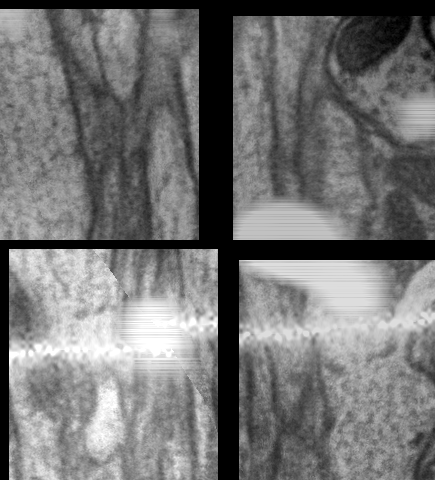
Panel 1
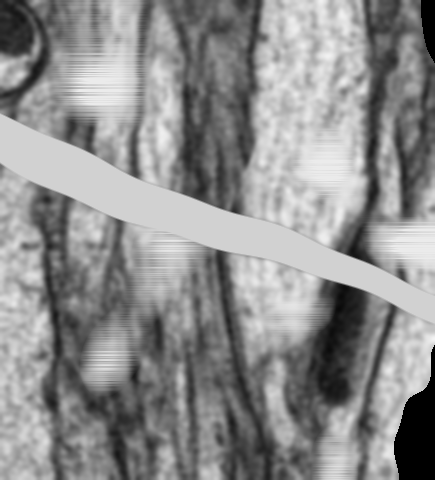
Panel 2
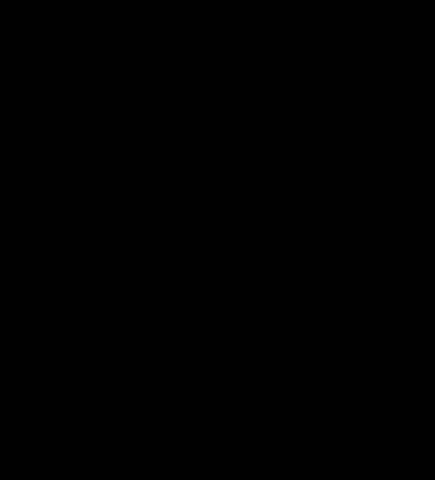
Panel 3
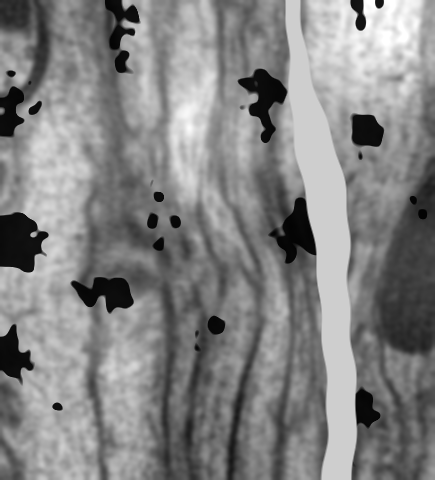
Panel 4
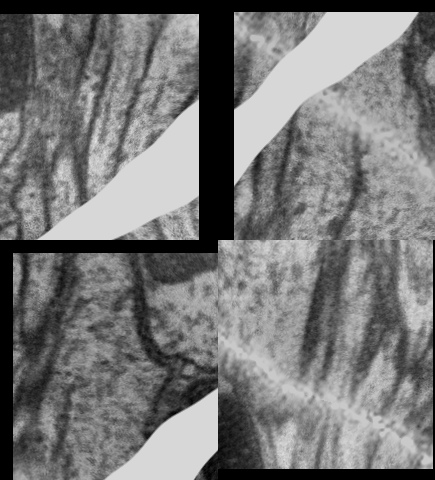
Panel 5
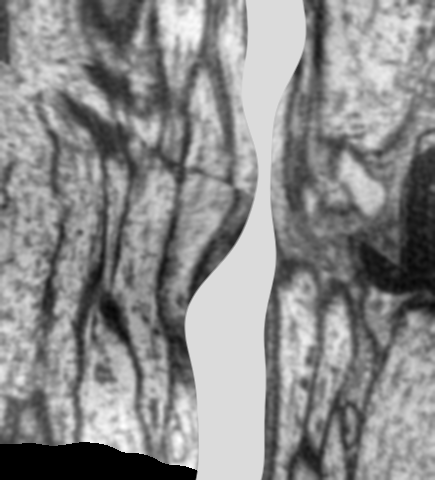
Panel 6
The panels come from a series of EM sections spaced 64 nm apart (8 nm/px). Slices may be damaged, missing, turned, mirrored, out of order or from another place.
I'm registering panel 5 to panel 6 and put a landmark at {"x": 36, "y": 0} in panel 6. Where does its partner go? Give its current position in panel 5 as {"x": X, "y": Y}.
{"x": 102, "y": 267}

